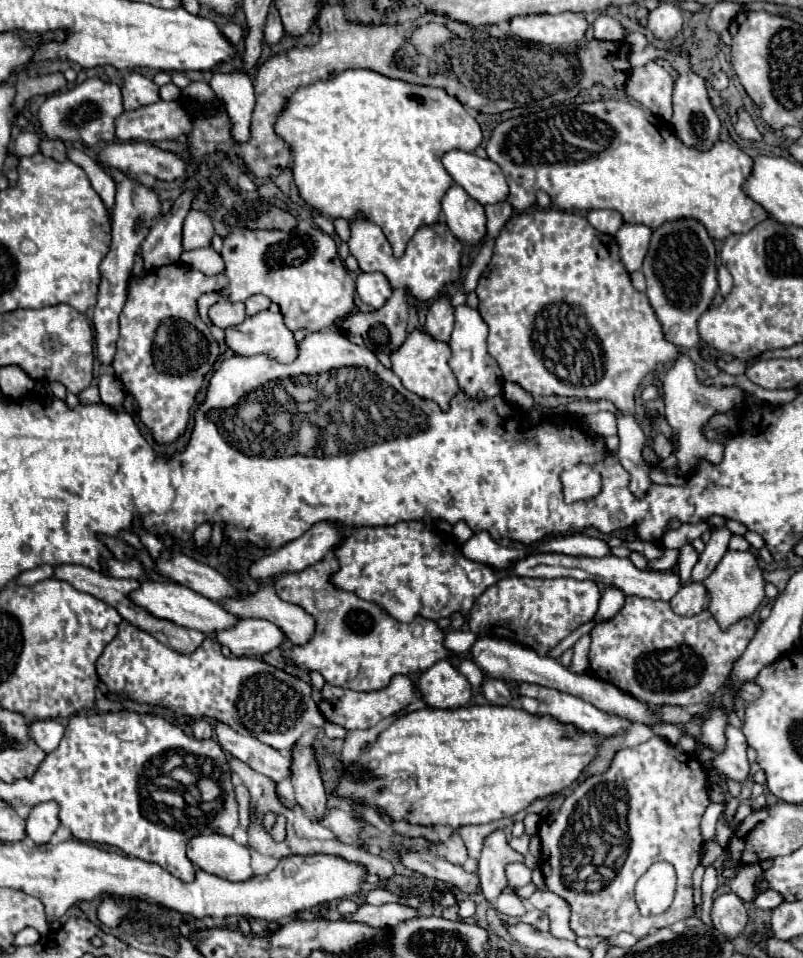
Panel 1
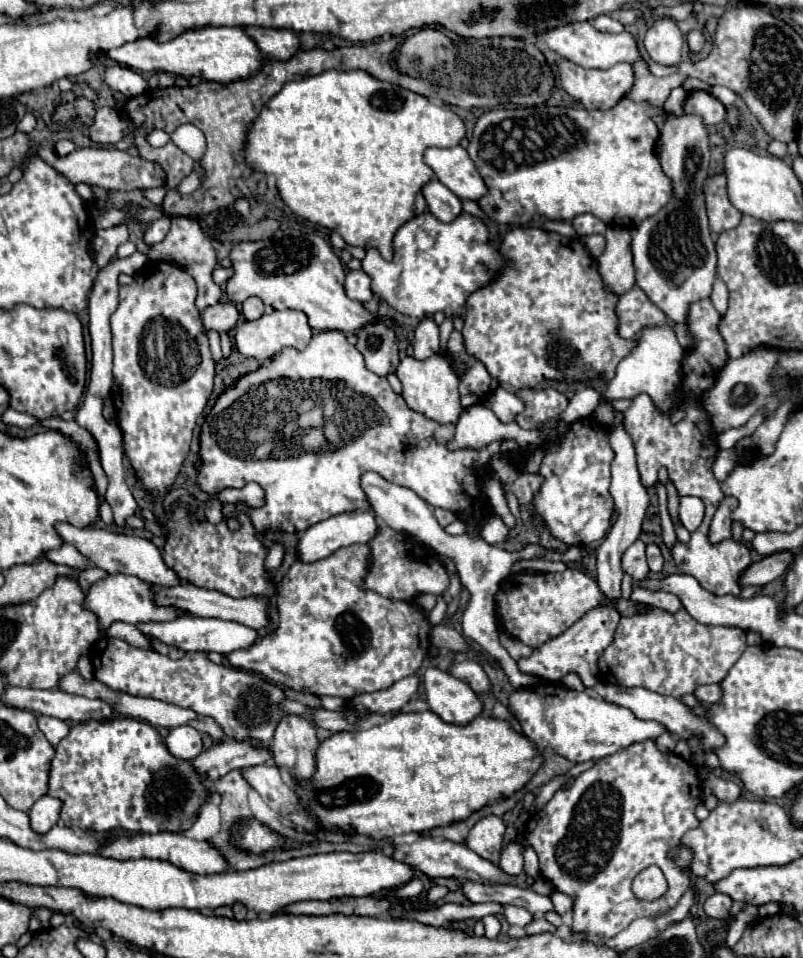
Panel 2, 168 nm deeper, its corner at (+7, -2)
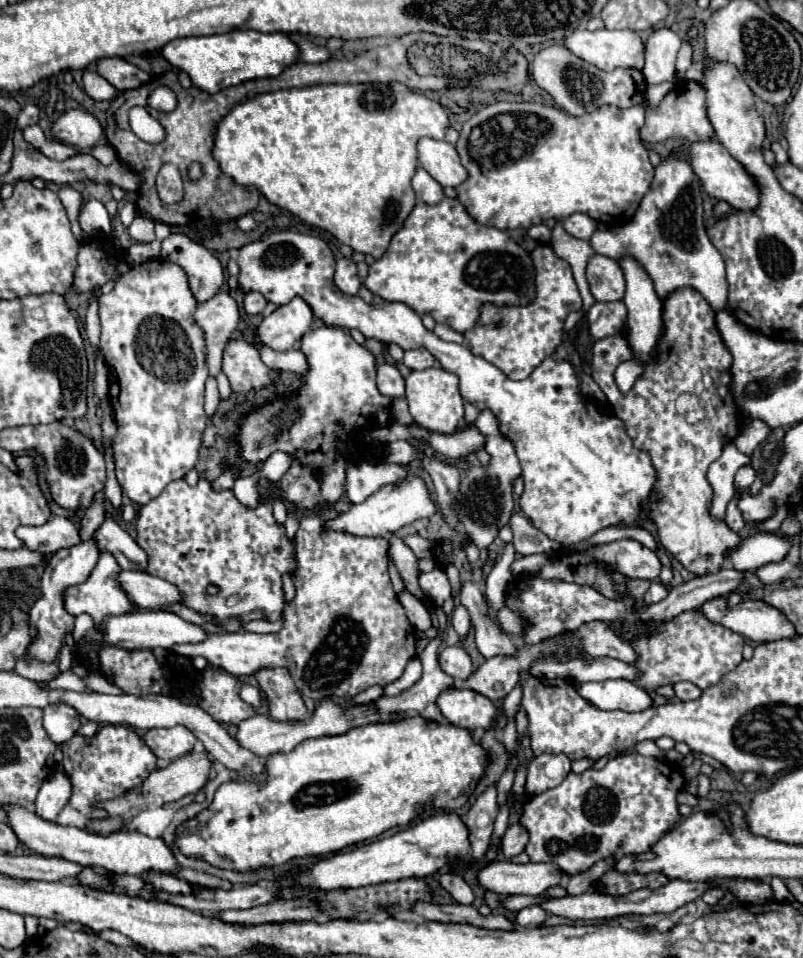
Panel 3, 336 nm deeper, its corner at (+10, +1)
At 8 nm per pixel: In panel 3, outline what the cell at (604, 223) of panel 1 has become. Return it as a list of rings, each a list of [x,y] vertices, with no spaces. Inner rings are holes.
[[[575,213],[563,221],[563,227],[569,235],[573,235],[577,239],[589,239],[593,235],[593,231],[597,229],[597,223],[583,213]]]

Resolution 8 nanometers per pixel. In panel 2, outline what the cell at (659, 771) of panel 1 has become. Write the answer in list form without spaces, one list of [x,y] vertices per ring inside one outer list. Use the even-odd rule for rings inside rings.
[[[644,740],[644,742],[632,744],[632,746],[624,748],[624,750],[608,756],[608,758],[598,760],[590,770],[582,772],[582,774],[574,780],[574,784],[572,784],[570,788],[566,788],[566,790],[560,788],[560,790],[554,794],[554,798],[552,798],[540,812],[536,812],[536,814],[530,816],[530,820],[526,822],[526,828],[524,828],[524,838],[528,840],[528,844],[536,850],[536,854],[538,854],[538,858],[540,858],[540,874],[542,874],[542,878],[548,880],[548,882],[554,886],[554,890],[558,890],[558,892],[562,892],[562,894],[568,894],[568,896],[574,900],[574,908],[572,908],[572,914],[574,914],[574,916],[572,916],[572,934],[574,934],[574,936],[580,936],[580,938],[588,938],[588,936],[614,938],[618,932],[622,932],[622,930],[624,930],[630,922],[634,922],[636,918],[654,918],[654,916],[658,916],[658,912],[668,910],[668,908],[674,908],[674,906],[678,904],[680,896],[692,886],[692,876],[690,876],[692,850],[686,848],[686,846],[682,846],[682,836],[684,836],[688,830],[694,830],[694,828],[700,824],[698,818],[694,816],[696,806],[702,802],[702,798],[700,798],[702,782],[700,782],[698,776],[700,776],[700,774],[698,774],[696,766],[692,766],[690,762],[686,762],[684,758],[680,758],[680,756],[674,754],[674,752],[666,752],[666,754],[660,752],[658,746],[654,744],[654,740]],[[578,848],[592,848],[590,858],[588,858],[584,864],[578,862]],[[650,864],[660,866],[660,870],[664,872],[664,876],[666,876],[666,880],[668,880],[668,892],[666,892],[660,900],[640,902],[640,900],[636,900],[634,894],[632,894],[632,888],[630,888],[630,886],[632,886],[632,878],[634,878],[640,870],[644,870],[646,866],[650,866]]]

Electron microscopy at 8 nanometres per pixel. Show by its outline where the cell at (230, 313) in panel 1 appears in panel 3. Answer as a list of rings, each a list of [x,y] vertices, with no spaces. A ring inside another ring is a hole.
[[[221,291],[213,299],[199,303],[193,317],[205,333],[209,375],[217,377],[221,373],[221,353],[225,349],[225,343],[231,339],[231,333],[239,325],[237,303],[229,293]]]

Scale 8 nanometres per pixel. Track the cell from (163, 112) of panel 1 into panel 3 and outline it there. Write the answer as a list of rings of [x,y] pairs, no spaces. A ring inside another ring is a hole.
[[[65,111],[51,127],[53,139],[79,147],[79,149],[89,149],[93,147],[99,137],[103,135],[103,129],[97,121],[95,115],[87,113],[87,111]]]

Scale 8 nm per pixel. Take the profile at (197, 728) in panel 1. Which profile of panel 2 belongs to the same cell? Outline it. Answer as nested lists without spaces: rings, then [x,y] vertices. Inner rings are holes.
[[[178,726],[166,736],[166,746],[176,758],[196,758],[202,752],[202,736],[192,726]]]

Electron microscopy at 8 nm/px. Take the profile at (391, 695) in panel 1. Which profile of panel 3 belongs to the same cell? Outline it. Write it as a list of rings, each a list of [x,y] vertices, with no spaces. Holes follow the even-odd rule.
[[[413,657],[413,659],[407,663],[403,675],[401,675],[397,681],[385,685],[385,695],[391,695],[391,697],[393,697],[393,695],[399,695],[399,693],[403,693],[405,689],[413,687],[419,679],[421,679],[421,661],[419,661],[417,657]]]

